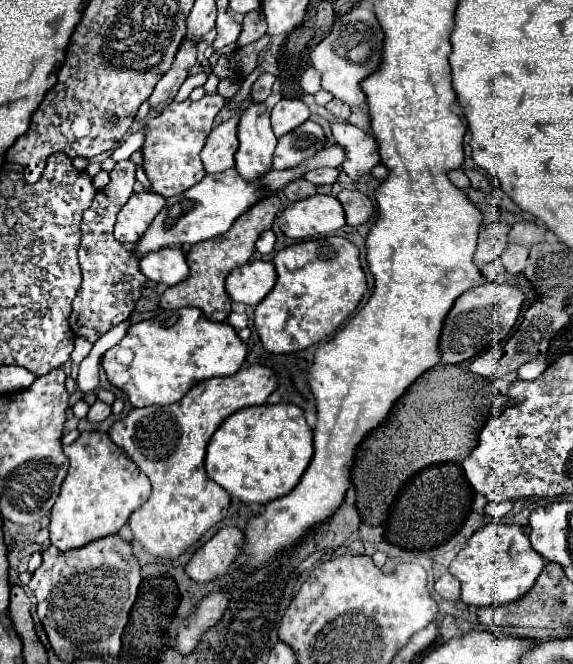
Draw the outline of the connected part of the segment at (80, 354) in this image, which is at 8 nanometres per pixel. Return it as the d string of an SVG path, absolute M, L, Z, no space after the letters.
M75 337L75 349L73 349L73 363L79 365L91 351L91 343L85 337Z

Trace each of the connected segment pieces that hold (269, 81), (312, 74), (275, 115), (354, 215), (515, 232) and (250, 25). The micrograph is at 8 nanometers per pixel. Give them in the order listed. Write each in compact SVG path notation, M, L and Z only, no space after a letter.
M271 73L259 75L259 79L251 87L251 97L249 99L255 101L255 103L263 103L269 97L269 93L271 93L273 83L275 83L275 75L271 75Z
M309 67L305 73L303 73L303 77L301 77L301 87L303 87L303 91L305 93L317 93L319 89L321 89L321 77L319 77L319 71L317 69L313 69L313 67Z
M281 99L271 109L271 125L277 137L293 131L309 119L309 107L301 99Z
M341 191L337 195L337 199L341 201L343 209L345 209L345 219L347 225L365 225L371 215L373 215L373 203L365 193L359 191Z
M515 223L511 225L507 239L509 243L531 247L541 241L541 235L543 235L543 229L537 223Z
M257 9L257 11L251 11L245 15L243 19L243 31L237 39L237 49L257 41L259 37L263 37L267 31L267 23L265 23L265 17L263 17L263 11Z

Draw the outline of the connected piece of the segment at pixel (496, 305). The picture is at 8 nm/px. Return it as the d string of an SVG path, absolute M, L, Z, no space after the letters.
M487 281L463 293L451 307L451 313L445 317L443 333L439 337L439 353L441 353L439 363L455 365L467 361L475 355L481 355L491 343L505 339L507 327L511 329L517 321L521 303L523 303L523 293L507 283L501 285L501 283Z

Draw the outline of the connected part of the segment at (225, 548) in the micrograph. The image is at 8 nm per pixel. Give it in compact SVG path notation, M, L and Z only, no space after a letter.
M223 527L217 531L213 539L209 539L197 553L193 555L187 573L191 579L199 583L215 581L223 577L229 567L235 563L235 557L245 545L245 533L237 527Z

